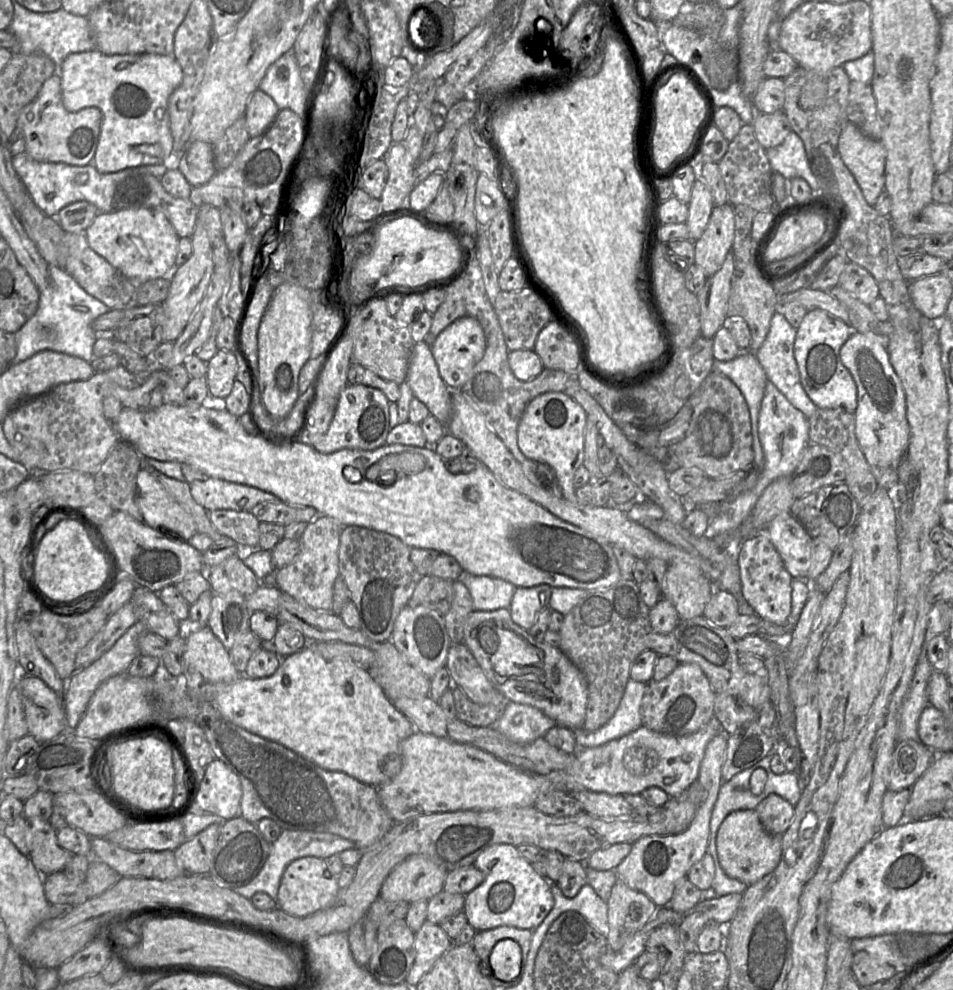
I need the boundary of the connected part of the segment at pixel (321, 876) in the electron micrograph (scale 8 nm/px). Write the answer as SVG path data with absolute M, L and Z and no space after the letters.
M306 856L293 860L285 868L281 877L277 906L294 916L307 916L330 906L340 888L335 875L323 858Z

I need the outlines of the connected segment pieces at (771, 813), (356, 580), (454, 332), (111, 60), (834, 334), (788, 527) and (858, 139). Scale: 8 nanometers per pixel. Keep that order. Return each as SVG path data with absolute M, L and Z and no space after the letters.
M770 794L755 808L764 829L781 837L789 828L795 814L794 806L777 794Z
M360 526L343 527L339 543L339 576L343 578L350 592L350 600L358 609L360 630L373 642L390 641L395 621L401 610L407 606L415 587L423 577L410 560L411 548L399 538Z
M473 317L456 319L439 333L431 346L439 374L451 390L461 390L470 379L475 366L483 358L485 350L484 331L478 320Z
M94 49L70 54L58 73L67 111L77 112L87 107L101 111L102 122L93 157L100 173L162 164L174 151L168 99L183 79L183 71L174 56L150 53L106 55Z
M815 309L807 311L796 332L794 357L798 366L801 384L820 409L843 408L854 414L857 408L857 386L840 358L840 349L855 332L849 323L845 323L831 313Z
M791 513L776 516L766 527L765 534L779 553L793 579L806 579L811 562L810 535Z
M848 122L839 136L838 152L866 202L874 206L885 188L886 152L883 145Z

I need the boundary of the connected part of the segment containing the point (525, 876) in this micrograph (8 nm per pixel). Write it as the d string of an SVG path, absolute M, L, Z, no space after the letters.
M492 845L479 854L474 865L483 873L483 881L465 895L463 911L476 931L499 926L534 930L553 908L550 886L554 881L540 876L514 845Z

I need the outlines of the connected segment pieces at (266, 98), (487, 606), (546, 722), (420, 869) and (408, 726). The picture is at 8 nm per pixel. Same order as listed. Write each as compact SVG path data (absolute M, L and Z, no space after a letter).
M259 89L254 91L246 104L243 115L250 138L263 134L273 123L279 110L268 94Z
M464 573L460 579L468 588L475 611L509 609L518 587L500 578Z
M509 702L502 717L492 726L510 741L530 744L556 726L556 722L539 709L525 704Z
M414 854L388 874L381 886L379 897L392 902L429 900L443 890L446 875L445 869L426 856Z
M309 642L295 654L283 657L271 676L251 679L241 675L229 685L207 685L205 698L215 703L224 718L245 730L277 742L325 770L343 772L376 788L391 781L400 772L401 744L416 731L412 722L392 704L366 668L348 657L326 660Z

